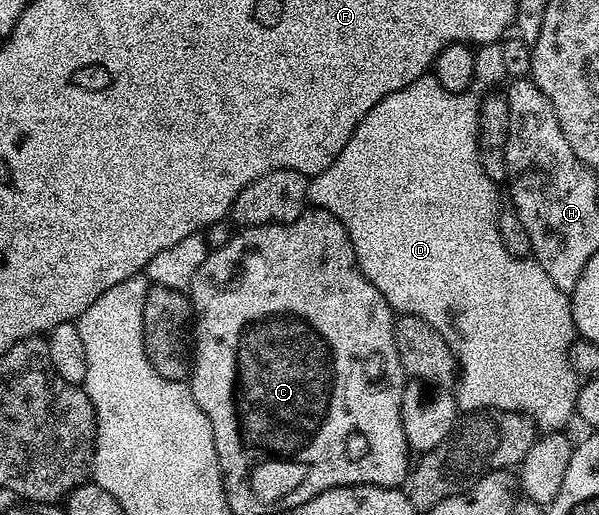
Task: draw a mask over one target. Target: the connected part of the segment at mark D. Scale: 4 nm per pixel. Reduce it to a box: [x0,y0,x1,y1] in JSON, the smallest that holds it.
[308,74,579,433]

